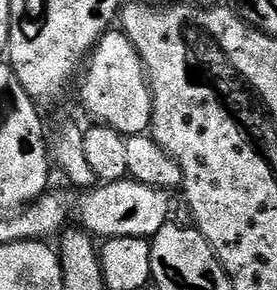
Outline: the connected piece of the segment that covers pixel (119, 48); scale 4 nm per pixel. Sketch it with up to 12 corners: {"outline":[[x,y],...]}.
{"outline":[[111,29],[79,95],[98,124],[146,134],[153,95],[138,51]]}

